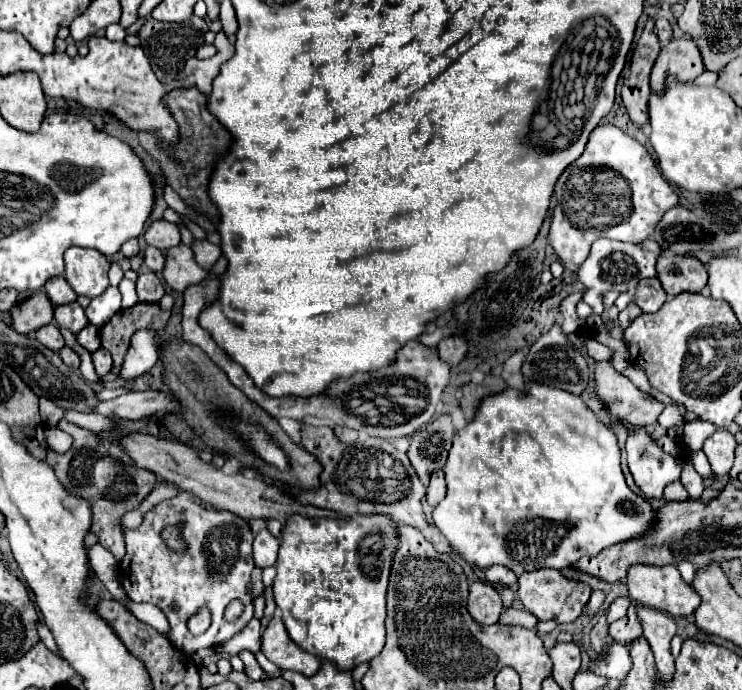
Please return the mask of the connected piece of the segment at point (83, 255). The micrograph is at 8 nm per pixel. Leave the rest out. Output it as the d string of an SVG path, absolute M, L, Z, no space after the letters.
M72 246L64 252L64 262L66 262L64 278L76 294L96 298L110 286L108 284L110 260L102 252L94 248Z

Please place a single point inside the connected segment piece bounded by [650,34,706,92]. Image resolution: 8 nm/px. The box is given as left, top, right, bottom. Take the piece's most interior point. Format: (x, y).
(681, 57)

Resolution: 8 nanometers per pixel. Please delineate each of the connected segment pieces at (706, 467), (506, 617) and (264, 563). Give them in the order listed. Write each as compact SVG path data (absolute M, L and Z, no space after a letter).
M700 450L696 456L694 456L694 468L696 468L696 472L704 478L704 476L710 476L712 474L712 470L710 470L710 464L708 464L708 460L706 460L706 454Z
M510 608L505 612L502 612L499 623L504 625L518 625L533 629L536 627L538 620L535 616L526 611Z
M266 528L260 530L254 538L254 550L252 550L252 558L254 564L258 568L268 568L276 564L276 556L278 556L278 538L274 538Z

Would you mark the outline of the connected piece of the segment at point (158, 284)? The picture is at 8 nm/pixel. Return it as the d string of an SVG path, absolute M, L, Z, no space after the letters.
M154 272L140 274L136 282L136 290L138 290L140 302L160 302L160 298L166 294L162 280Z

